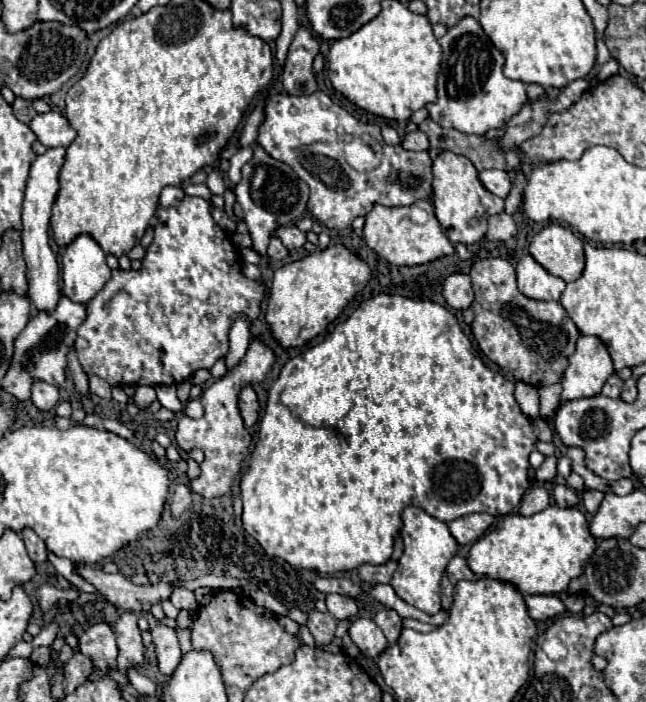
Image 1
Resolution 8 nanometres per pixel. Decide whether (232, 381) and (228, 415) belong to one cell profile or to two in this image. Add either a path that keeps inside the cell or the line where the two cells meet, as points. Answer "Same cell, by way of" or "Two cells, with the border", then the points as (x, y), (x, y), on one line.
Same cell, by way of (229, 398)

